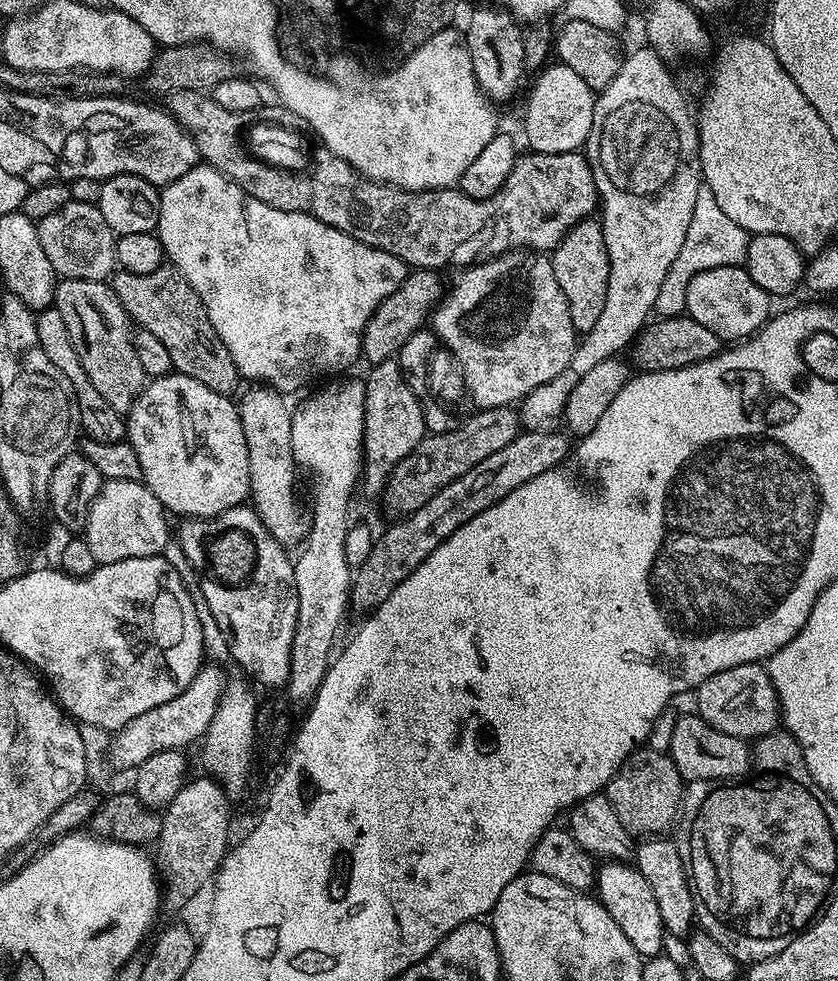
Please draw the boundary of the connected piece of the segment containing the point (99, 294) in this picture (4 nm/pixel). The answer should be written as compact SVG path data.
M61 279L56 285L56 299L54 301L54 306L58 310L58 314L62 314L62 319L66 322L66 330L70 330L70 342L74 342L74 350L78 350L78 358L82 358L82 366L86 366L86 374L90 374L90 382L94 382L98 394L102 394L102 398L106 398L106 402L110 402L110 406L114 406L114 410L118 410L121 414L128 413L130 406L134 402L134 398L140 393L146 383L146 377L142 370L142 362L138 362L136 342L134 339L134 324L130 319L129 309L122 306L122 302L114 294L114 290L102 280Z

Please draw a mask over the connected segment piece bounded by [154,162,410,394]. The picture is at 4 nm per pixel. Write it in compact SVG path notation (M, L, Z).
M203 162L186 170L182 178L174 178L174 182L160 188L160 209L154 231L162 242L165 257L170 261L171 267L179 270L186 278L186 282L194 286L194 294L198 294L206 310L206 318L210 318L210 326L214 326L218 338L222 338L226 350L230 350L230 358L234 358L234 366L239 370L241 377L245 381L252 380L248 382L259 382L261 385L274 388L281 394L296 392L303 384L310 383L312 376L332 372L335 368L350 363L355 356L359 357L366 322L370 320L376 307L405 280L410 271L409 265L403 264L394 254L378 250L374 246L366 246L366 242L358 242L358 238L310 214L278 209L254 198L246 190L239 188L230 177L222 175L219 170Z

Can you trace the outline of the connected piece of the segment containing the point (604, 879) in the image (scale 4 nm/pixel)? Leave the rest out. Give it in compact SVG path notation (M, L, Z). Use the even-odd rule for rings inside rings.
M628 862L601 863L594 877L594 892L610 918L618 922L622 934L630 938L630 946L634 946L642 958L661 955L665 936L662 914L658 914L658 902L654 902L654 894L650 894L646 878L642 878L635 866Z

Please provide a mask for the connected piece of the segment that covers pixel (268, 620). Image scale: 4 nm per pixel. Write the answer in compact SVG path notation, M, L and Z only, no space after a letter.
M251 506L231 508L217 516L188 518L181 524L184 525L180 528L180 548L200 579L198 589L225 635L235 667L256 684L283 687L289 676L290 646L298 622L298 586L294 586L293 561L284 553L285 545L279 544L270 530L266 530L260 515Z

